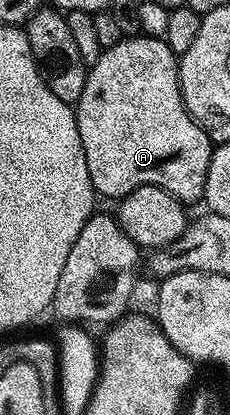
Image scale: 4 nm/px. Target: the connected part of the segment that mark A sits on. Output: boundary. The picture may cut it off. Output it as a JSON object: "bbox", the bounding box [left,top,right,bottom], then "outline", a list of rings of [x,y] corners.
{"bbox":[74,33,214,205],"outline":[[[136,33],[136,36],[125,37],[118,41],[118,45],[105,47],[101,50],[98,61],[88,67],[88,76],[86,77],[86,89],[82,89],[82,97],[74,104],[76,120],[78,121],[78,137],[82,137],[82,149],[86,153],[86,169],[90,169],[90,181],[92,188],[95,189],[97,196],[113,201],[119,201],[125,195],[129,195],[134,189],[154,185],[161,187],[164,191],[170,192],[176,199],[185,205],[191,205],[192,202],[203,200],[204,190],[206,189],[206,173],[210,169],[210,157],[214,150],[214,144],[209,139],[208,134],[192,120],[192,114],[186,109],[184,98],[180,92],[180,65],[178,56],[166,45],[163,39],[156,39],[152,35]]]}

